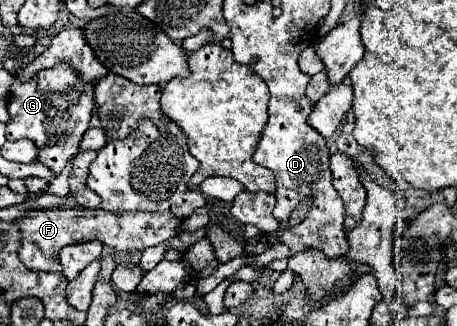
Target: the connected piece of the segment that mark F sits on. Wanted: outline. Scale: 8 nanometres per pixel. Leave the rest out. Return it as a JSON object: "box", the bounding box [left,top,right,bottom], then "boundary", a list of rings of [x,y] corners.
{"box":[17,208,183,272],"boundary":[[[67,208],[67,210],[29,210],[25,216],[17,218],[17,228],[21,232],[19,260],[35,270],[61,272],[61,266],[55,262],[57,252],[67,244],[83,244],[99,240],[105,246],[111,246],[119,252],[141,252],[145,248],[157,246],[173,238],[183,220],[171,214],[149,214],[149,212],[107,212],[107,210],[85,210],[85,208]]]}

